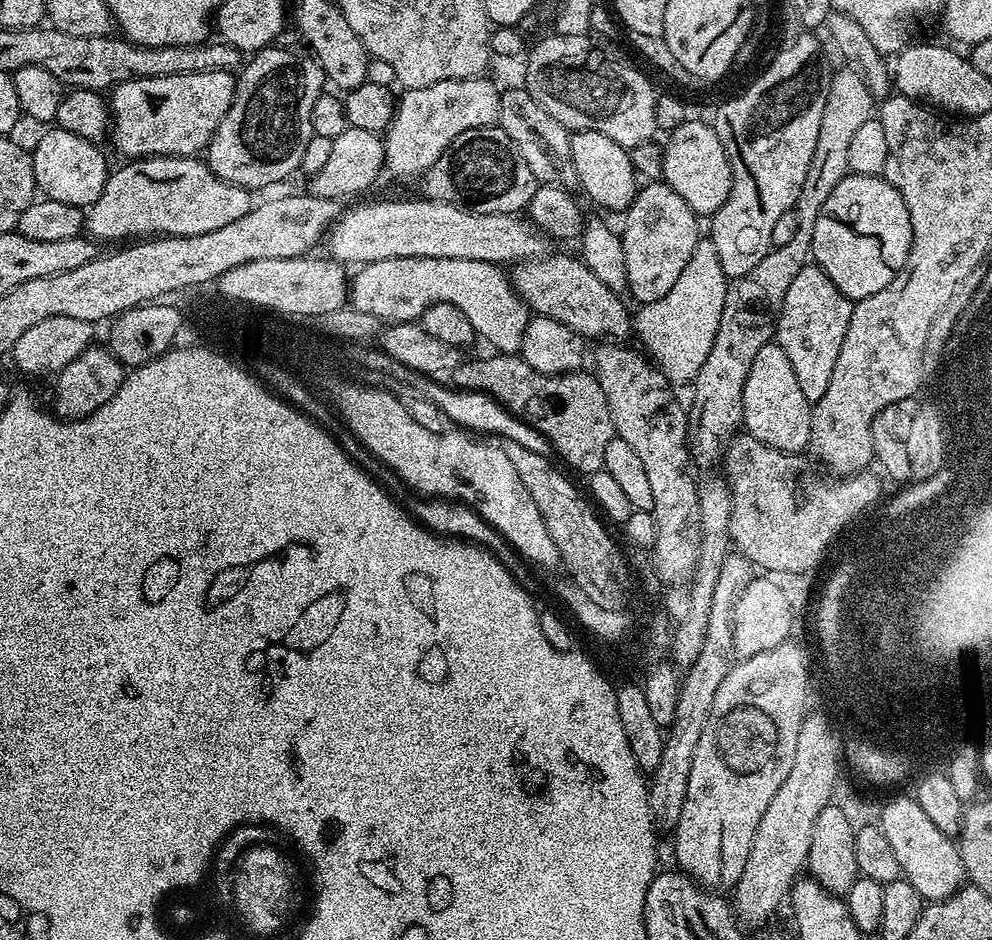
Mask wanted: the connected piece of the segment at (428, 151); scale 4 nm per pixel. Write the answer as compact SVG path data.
M483 75L471 76L468 80L447 80L434 82L434 86L407 89L404 97L399 97L396 116L383 137L387 175L400 180L423 177L425 170L442 158L458 134L493 127L498 121L501 89L484 79Z

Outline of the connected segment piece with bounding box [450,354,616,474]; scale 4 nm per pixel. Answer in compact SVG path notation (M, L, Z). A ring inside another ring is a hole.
M518 354L491 355L485 360L465 359L452 369L451 383L466 392L485 392L487 396L498 401L510 414L542 433L552 443L553 453L557 457L560 455L570 467L577 468L583 474L601 471L606 458L606 445L614 439L616 431L606 394L602 394L602 386L596 381L595 375L591 371L577 370L565 372L562 376L547 376L526 363Z

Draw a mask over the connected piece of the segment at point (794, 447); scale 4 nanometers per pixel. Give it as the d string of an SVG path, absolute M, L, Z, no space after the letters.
M773 342L758 350L758 355L750 366L750 374L746 374L742 402L743 427L747 435L758 438L766 446L776 448L779 452L800 454L808 448L813 401L808 400L806 394L802 394L798 377L790 367L790 358L786 358L786 350L782 350L780 344Z

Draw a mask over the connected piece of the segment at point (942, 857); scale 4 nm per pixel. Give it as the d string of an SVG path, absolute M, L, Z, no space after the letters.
M911 795L896 796L888 805L884 804L880 809L878 823L886 838L890 838L890 847L898 858L903 879L908 880L910 886L914 886L914 890L918 890L918 894L924 896L925 901L944 900L948 896L953 896L965 883L966 875L957 841L938 830L938 826L930 822L926 810L922 810L922 806L918 806L918 802Z

